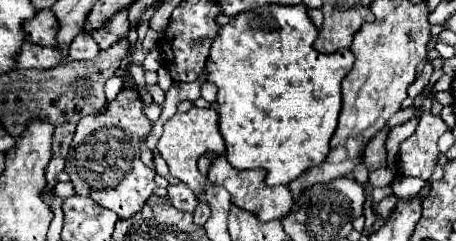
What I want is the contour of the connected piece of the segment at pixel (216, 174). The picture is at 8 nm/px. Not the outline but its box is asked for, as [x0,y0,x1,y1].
[207,156,293,222]

